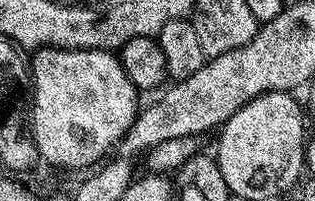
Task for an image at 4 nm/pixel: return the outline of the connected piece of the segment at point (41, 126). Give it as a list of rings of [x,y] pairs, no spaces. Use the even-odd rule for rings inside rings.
[[[44,46],[33,54],[28,62],[32,79],[28,129],[39,159],[54,166],[93,167],[117,147],[134,123],[140,92],[128,80],[117,53]]]

